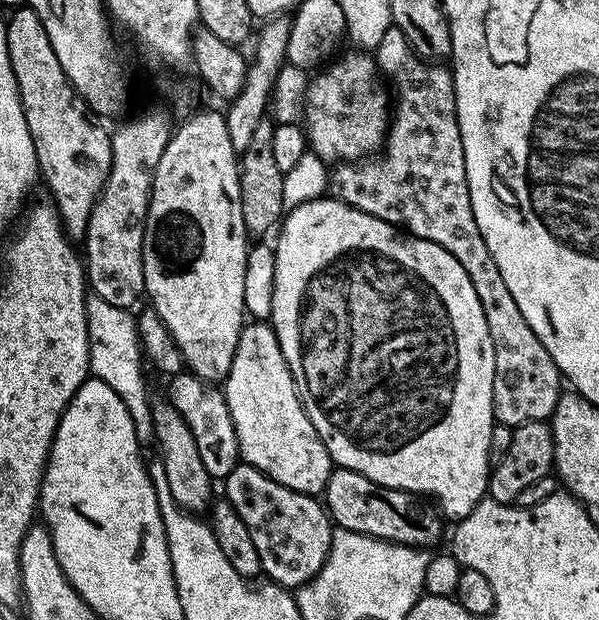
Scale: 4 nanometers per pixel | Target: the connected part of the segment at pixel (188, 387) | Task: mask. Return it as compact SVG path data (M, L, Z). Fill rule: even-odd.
M186 369L177 375L170 376L166 383L165 398L173 405L173 409L177 409L177 413L181 413L181 417L185 417L185 425L189 425L197 441L201 461L205 461L205 469L209 469L212 480L226 479L228 473L241 462L237 429L229 413L226 394L218 386L208 385Z

